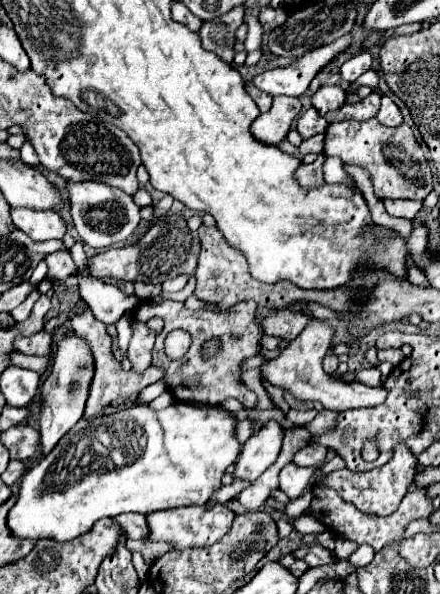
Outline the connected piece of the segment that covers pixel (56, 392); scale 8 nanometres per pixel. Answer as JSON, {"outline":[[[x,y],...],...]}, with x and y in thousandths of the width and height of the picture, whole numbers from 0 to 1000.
{"outline":[[[152,557],[143,561],[143,567],[130,577],[130,591],[120,598],[120,618],[111,635],[98,641],[93,648],[93,678],[89,678],[89,729],[93,729],[93,763],[111,763],[130,742],[139,739],[139,732],[148,732],[157,726],[157,719],[166,719],[166,712],[175,712],[189,702],[189,689],[202,668],[202,648],[211,641],[211,621],[216,621],[216,608],[211,608],[211,594],[202,577],[193,577],[193,571],[184,564],[175,564],[170,557]]]}

